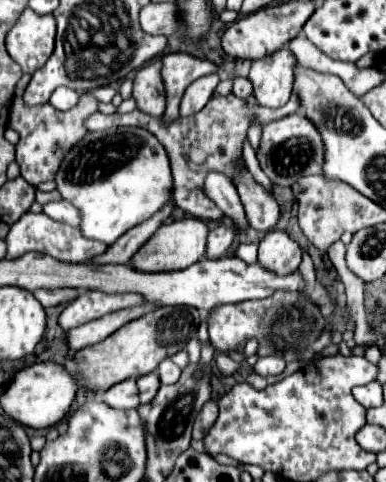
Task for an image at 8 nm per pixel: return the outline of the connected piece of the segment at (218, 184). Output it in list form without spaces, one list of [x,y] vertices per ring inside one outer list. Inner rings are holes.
[[[209,173],[205,179],[205,191],[217,203],[217,207],[235,223],[239,231],[249,227],[249,221],[245,219],[245,211],[239,201],[237,189],[229,179],[225,179],[225,175]]]

